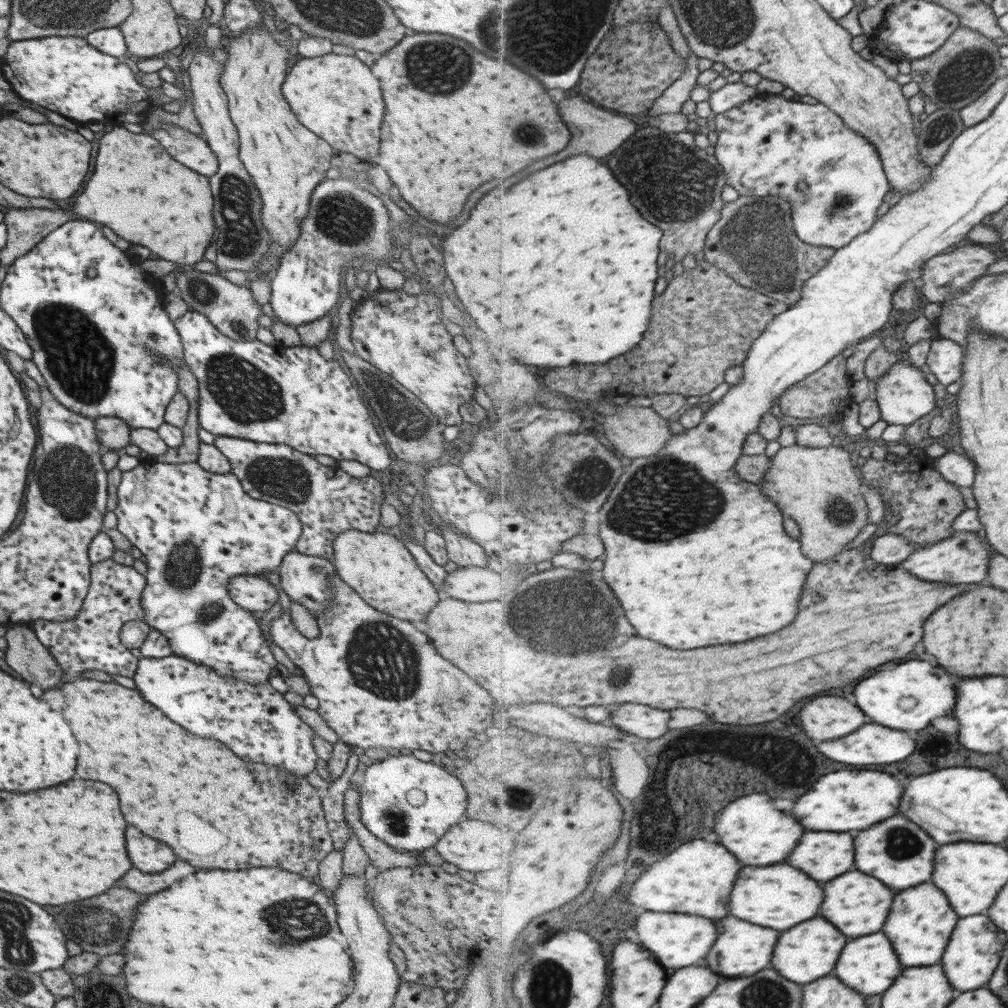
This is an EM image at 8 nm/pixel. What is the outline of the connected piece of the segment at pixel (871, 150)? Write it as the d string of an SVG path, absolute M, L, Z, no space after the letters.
M764 94L741 104L741 106L732 108L723 114L716 115L714 118L714 130L718 134L717 143L714 146L715 155L721 167L724 168L724 172L728 178L727 184L736 188L741 196L775 196L788 200L792 204L794 229L797 231L798 237L807 244L833 249L840 249L847 246L854 238L872 229L872 226L878 221L877 212L879 212L881 204L885 202L885 194L889 194L892 190L892 183L889 182L884 170L884 164L881 161L880 152L876 149L876 146L869 141L868 138L865 138L856 130L853 130L844 119L841 118L841 115L831 110L825 104L817 103L813 105L809 104L809 102L794 102L785 100L785 98L779 97L778 94Z

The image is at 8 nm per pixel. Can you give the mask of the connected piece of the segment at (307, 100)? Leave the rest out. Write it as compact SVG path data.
M328 53L317 58L297 60L281 85L283 99L295 118L313 134L322 138L335 153L348 152L365 163L375 162L379 148L379 124L383 116L383 100L379 94L379 82L371 76L369 68L354 56L338 56Z

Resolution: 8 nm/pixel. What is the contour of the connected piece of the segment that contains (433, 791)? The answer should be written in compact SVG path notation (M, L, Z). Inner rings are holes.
M391 752L383 760L375 761L357 774L359 781L358 809L363 826L387 846L397 851L425 850L435 846L435 842L447 832L450 826L459 822L465 812L465 792L462 781L444 768L431 762L423 762L413 755L401 755Z

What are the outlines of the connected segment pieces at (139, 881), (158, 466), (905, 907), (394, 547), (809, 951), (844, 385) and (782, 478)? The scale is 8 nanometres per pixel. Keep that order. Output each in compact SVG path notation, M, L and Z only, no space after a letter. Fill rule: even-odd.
M179 860L173 862L173 866L169 866L167 870L159 872L159 874L143 874L143 872L131 868L125 874L125 878L121 878L119 886L125 886L139 894L153 894L153 892L159 892L159 890L175 884L177 880L181 880L193 872L195 872L193 866L189 866L187 862L179 862Z
M196 462L186 463L139 463L135 468L121 471L120 481L116 488L116 508L113 510L117 517L118 530L123 537L145 557L145 566L147 566L147 574L145 578L145 586L140 594L140 603L144 612L143 622L147 623L151 628L161 631L163 638L167 640L167 644L171 649L171 655L177 655L184 659L209 666L218 675L226 677L235 677L243 682L256 685L267 681L275 672L275 658L271 655L271 651L263 636L259 625L255 621L255 615L251 616L249 611L237 606L228 595L227 583L233 576L258 576L265 572L271 572L280 566L281 559L285 554L294 550L297 540L301 534L301 523L297 519L297 515L291 510L284 507L273 505L273 503L260 501L251 498L242 489L237 477L229 473L213 474L203 470Z
M927 882L925 886L915 886L913 890L903 890L897 894L897 902L893 902L893 914L889 914L889 926L885 926L885 934L893 946L897 946L905 966L933 966L941 962L957 922L959 916L949 904L945 892Z
M345 530L337 534L330 551L336 576L379 612L405 620L423 620L441 597L439 590L417 567L409 551L390 532Z
M813 918L813 922L803 922L801 926L781 934L781 946L777 946L777 954L773 956L773 968L781 970L785 978L797 984L811 984L835 970L845 944L847 936L841 934L829 920Z
M842 355L837 356L832 358L824 368L792 386L788 392L783 394L779 400L780 410L783 415L795 418L827 418L831 423L831 427L827 427L827 429L833 433L833 436L840 434L844 437L844 413L854 403L854 398L851 396L853 384L852 377L848 374L847 359Z
M796 443L793 446L781 448L771 458L772 465L766 474L766 479L762 482L762 490L769 495L779 506L785 518L792 518L801 528L801 550L807 558L817 562L825 562L830 557L836 556L848 550L851 542L861 534L861 530L869 523L869 508L865 502L864 480L859 478L855 472L851 454L843 450L841 446L813 448L811 446L801 446ZM809 514L815 514L815 522L809 522Z

